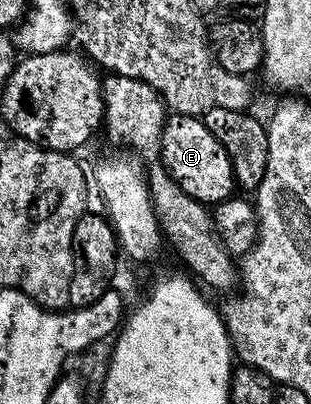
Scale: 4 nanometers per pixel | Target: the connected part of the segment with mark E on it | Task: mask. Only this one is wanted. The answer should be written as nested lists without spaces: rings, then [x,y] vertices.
[[[171,114],[160,137],[162,163],[166,171],[193,199],[207,205],[217,205],[235,194],[232,161],[216,137],[212,137],[205,122],[196,115]]]

